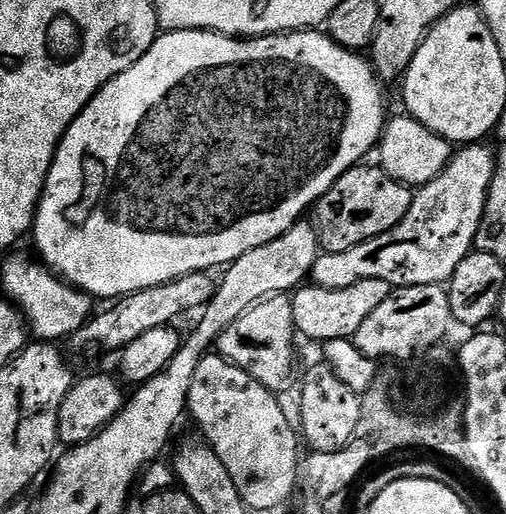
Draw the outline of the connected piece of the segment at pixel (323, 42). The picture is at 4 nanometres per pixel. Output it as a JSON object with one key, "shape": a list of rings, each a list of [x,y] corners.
{"shape":[[[172,29],[170,31],[160,32],[154,43],[149,47],[149,51],[145,51],[145,55],[141,55],[141,59],[137,59],[137,63],[133,63],[133,67],[129,67],[124,73],[114,77],[79,112],[75,122],[69,126],[65,131],[65,135],[60,139],[59,150],[55,152],[55,158],[49,167],[49,175],[43,188],[43,198],[39,200],[39,210],[35,213],[33,238],[35,237],[35,249],[39,252],[38,260],[46,265],[51,272],[63,278],[67,284],[74,285],[75,288],[80,289],[82,293],[87,293],[93,299],[99,299],[99,297],[111,297],[110,299],[128,297],[130,293],[136,293],[149,287],[164,285],[170,281],[181,279],[190,273],[205,273],[215,271],[215,268],[218,270],[220,267],[226,267],[231,262],[241,259],[241,255],[245,255],[245,251],[253,251],[253,247],[261,247],[265,243],[269,243],[273,239],[285,235],[285,231],[293,228],[295,222],[306,214],[303,213],[306,209],[308,212],[314,206],[315,202],[320,201],[335,186],[337,179],[341,179],[341,175],[345,175],[345,171],[349,171],[354,165],[360,164],[366,158],[363,156],[370,149],[372,152],[378,146],[379,138],[382,137],[384,128],[389,120],[387,101],[383,98],[383,89],[385,89],[384,82],[380,81],[378,73],[375,72],[370,60],[366,56],[341,47],[332,37],[327,36],[326,32],[323,31],[288,31],[286,33],[276,33],[266,37],[253,37],[250,39],[225,37],[221,33],[212,33],[206,29]]]}

